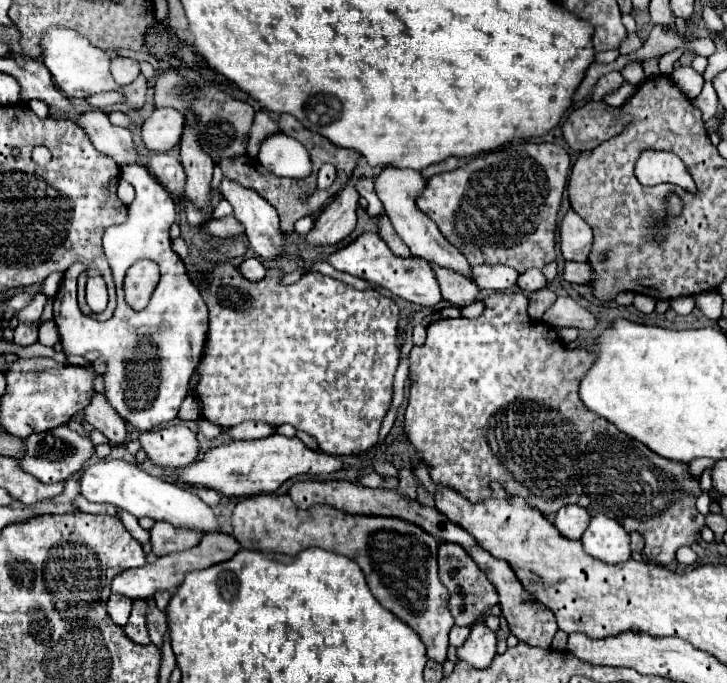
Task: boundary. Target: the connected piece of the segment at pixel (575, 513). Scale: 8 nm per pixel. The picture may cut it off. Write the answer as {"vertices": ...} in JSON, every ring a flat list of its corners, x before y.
{"vertices":[[564,506,556,512,554,526,570,540,580,540,590,524,590,514,582,506]]}

